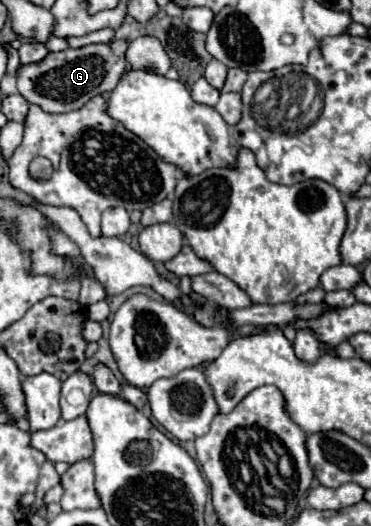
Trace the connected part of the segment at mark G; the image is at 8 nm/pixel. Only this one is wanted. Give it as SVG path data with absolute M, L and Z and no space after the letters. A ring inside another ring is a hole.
M112 40L110 44L88 44L84 48L66 48L62 52L50 52L48 58L44 58L44 62L36 62L36 64L20 64L16 70L16 78L18 78L18 92L30 102L30 104L38 104L42 106L46 112L52 114L60 114L60 112L70 112L70 110L78 110L84 106L84 102L88 102L88 98L94 98L96 94L108 94L110 90L114 90L114 86L120 82L124 70L126 70L126 42L122 40Z

